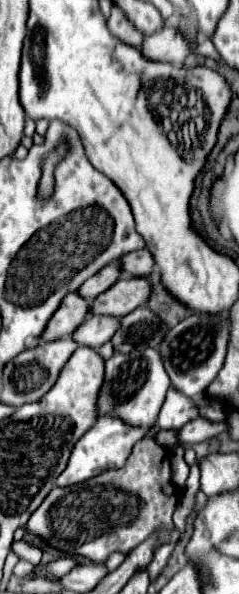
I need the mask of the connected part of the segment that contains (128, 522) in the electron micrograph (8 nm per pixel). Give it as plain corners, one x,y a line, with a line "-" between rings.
141,439
139,443
135,443
135,447
133,447
133,451
131,451
131,455
129,455
129,459
127,459
127,463
125,463
121,469
105,471
105,473
101,473
101,475
97,475
97,477
93,477
93,479
89,479
89,481
83,481
83,483
79,483
79,485
55,487
55,491
51,491
51,495
47,495
47,499
39,505
39,509
29,517
25,529
27,529
29,533
33,533
33,535
45,539
45,543
47,543
49,547
53,547
53,549
59,549
59,551
65,553
65,555
79,555
79,557
85,557
85,559
89,559
89,561
93,561
93,563
103,563
113,551
121,551
121,553
127,555
135,545
139,545
141,541
145,541
157,527
167,527
167,529
173,527
173,519
171,519
171,517
173,517
173,511
175,511
175,507
177,507
177,495
175,495
177,489
175,489
175,485
173,485
171,479
169,479
169,481
167,481
167,483
169,483
169,495
163,493
163,483
165,483
165,481
163,481
163,475
161,475
161,463
165,463
167,469
169,469
167,451
165,451
161,445
157,445
155,439

